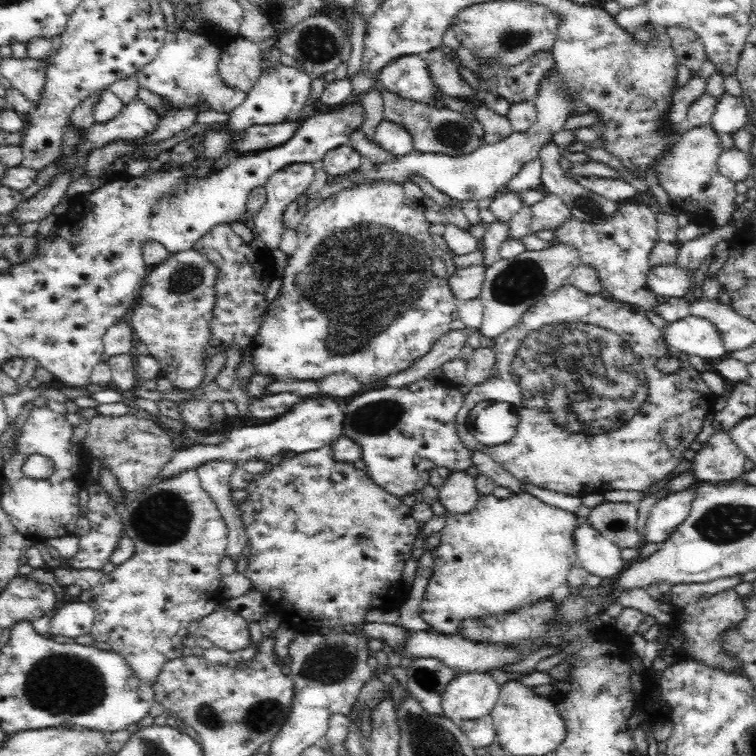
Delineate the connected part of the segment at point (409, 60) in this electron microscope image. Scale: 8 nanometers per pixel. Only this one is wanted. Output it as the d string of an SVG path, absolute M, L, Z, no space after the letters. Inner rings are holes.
M396 56L377 72L382 86L406 100L437 106L439 90L433 86L427 63L419 56Z

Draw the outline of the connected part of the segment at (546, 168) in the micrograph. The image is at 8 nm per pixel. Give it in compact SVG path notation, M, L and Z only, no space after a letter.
M552 138L545 140L544 144L538 151L538 157L542 162L541 168L541 185L546 187L551 194L557 196L568 208L572 217L581 220L582 222L589 223L603 223L604 220L612 218L614 212L616 212L617 202L608 200L604 196L600 196L595 192L586 190L584 187L576 184L573 180L565 178L563 168L560 166L561 162L560 147Z

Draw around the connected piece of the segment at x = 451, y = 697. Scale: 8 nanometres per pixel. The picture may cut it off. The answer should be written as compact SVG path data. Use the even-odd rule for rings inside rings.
M487 673L454 675L441 692L443 715L455 724L488 715L497 701L499 688L500 685Z

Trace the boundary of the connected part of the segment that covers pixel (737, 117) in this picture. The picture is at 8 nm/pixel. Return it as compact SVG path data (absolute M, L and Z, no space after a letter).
M723 93L715 100L714 108L709 120L709 126L714 131L730 134L744 128L748 114L744 99Z

